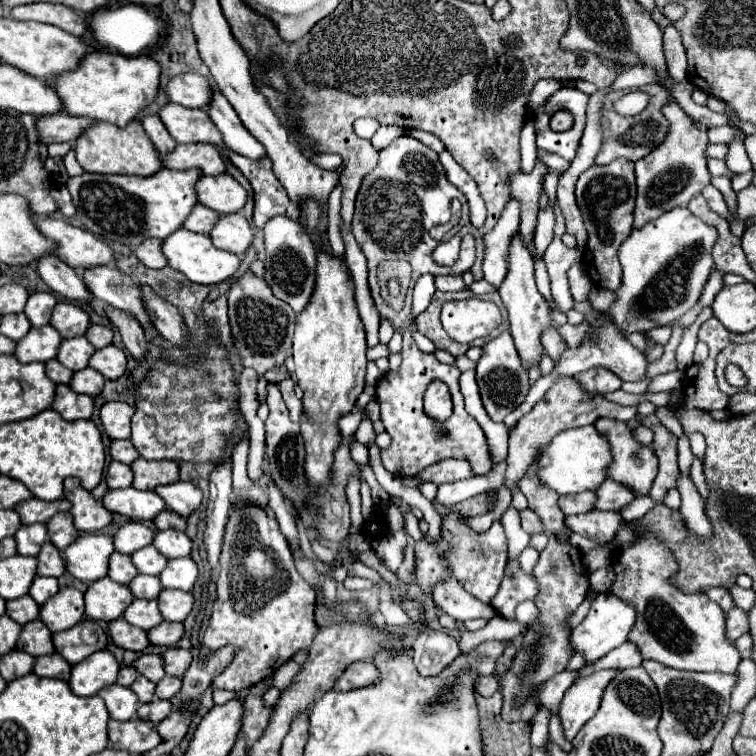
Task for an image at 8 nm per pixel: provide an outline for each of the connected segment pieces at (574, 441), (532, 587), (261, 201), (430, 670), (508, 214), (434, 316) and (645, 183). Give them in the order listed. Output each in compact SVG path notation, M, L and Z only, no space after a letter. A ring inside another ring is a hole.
M583 426L559 432L547 446L539 462L541 480L559 494L577 494L585 490L597 490L607 480L607 470L613 462L611 444L601 436L595 426Z
M511 562L507 566L507 576L501 582L499 592L495 594L495 600L491 600L491 606L499 610L507 620L515 618L515 606L521 600L533 600L539 592L539 586L533 576L527 576L519 570L519 562ZM513 572L513 578L509 576Z
M225 150L231 162L245 174L245 178L251 182L255 190L255 212L253 212L253 222L257 228L263 228L269 218L275 214L283 214L287 218L297 220L299 210L297 206L289 200L287 192L281 188L281 182L273 174L273 164L271 160L247 160L245 156L239 156L235 152Z
M427 630L419 634L413 644L413 660L421 674L439 674L459 654L459 642L441 630Z
M511 198L497 226L489 234L485 234L483 274L485 274L485 280L495 286L499 286L507 276L505 256L509 254L509 244L517 230L519 230L519 202Z
M463 290L463 292L435 292L433 294L433 300L429 304L429 308L419 314L415 318L415 326L421 334L425 334L427 338L431 338L435 342L435 346L439 350L447 350L449 354L453 356L463 356L467 352L467 346L465 344L455 344L443 330L441 322L439 322L439 312L441 312L441 306L449 300L459 300L459 298L471 298L475 294L471 294L469 290Z
M671 100L669 106L663 106L663 114L667 116L667 120L671 120L671 136L667 136L667 140L655 148L655 152L651 152L651 156L645 156L643 160L635 162L635 176L637 176L637 206L635 206L635 222L633 228L639 230L643 228L647 222L651 222L653 218L659 218L663 212L673 210L677 206L685 206L693 196L701 194L705 186L711 184L711 174L707 170L707 128L703 128L703 124L691 120L677 104L675 100Z

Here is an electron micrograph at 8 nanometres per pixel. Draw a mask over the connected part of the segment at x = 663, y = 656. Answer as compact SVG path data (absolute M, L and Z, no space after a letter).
M641 534L639 540L631 548L619 552L619 558L613 560L613 568L615 568L617 578L615 578L615 588L611 588L611 592L615 592L615 596L635 604L637 622L635 622L635 628L631 630L629 642L639 646L641 656L645 660L657 660L657 662L661 662L669 668L677 668L677 670L725 672L725 674L737 672L741 654L735 648L735 644L727 640L725 612L715 602L711 602L705 594L683 594L681 590L677 590L675 586L669 584L669 578L677 572L677 562L675 562L673 554L659 540L655 540L651 534Z

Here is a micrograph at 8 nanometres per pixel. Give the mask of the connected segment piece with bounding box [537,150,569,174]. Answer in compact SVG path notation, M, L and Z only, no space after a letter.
M539 150L537 158L541 158L541 160L543 160L553 172L557 172L557 174L563 174L563 172L569 170L569 162L563 160L563 158L559 158L559 156L555 156L555 154L547 154L547 152Z

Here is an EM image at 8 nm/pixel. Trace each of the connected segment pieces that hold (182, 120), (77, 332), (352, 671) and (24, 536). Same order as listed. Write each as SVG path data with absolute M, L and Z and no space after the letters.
M169 102L161 108L159 118L167 126L169 134L175 138L177 144L191 144L191 142L209 142L209 144L223 144L221 132L211 122L209 114L203 110L189 110L185 106Z
M59 302L51 316L51 326L63 336L63 338L75 338L83 336L89 328L89 314L71 302Z
M359 660L359 662L353 662L347 666L347 670L335 682L335 688L337 690L353 690L353 688L367 686L375 680L377 680L377 668L373 666L373 662Z
M31 524L31 526L21 526L15 534L17 542L17 552L21 556L37 556L41 544L47 540L47 528L45 524Z

